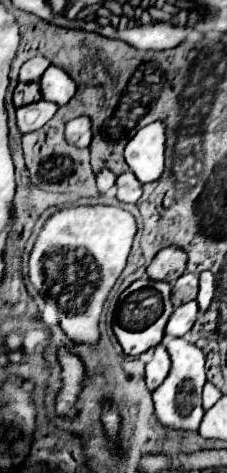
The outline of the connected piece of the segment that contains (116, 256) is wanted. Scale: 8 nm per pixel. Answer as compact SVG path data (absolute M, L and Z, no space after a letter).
M116 206L64 208L46 220L30 254L30 282L58 306L62 330L74 344L98 344L102 308L128 262L134 234L134 216Z

